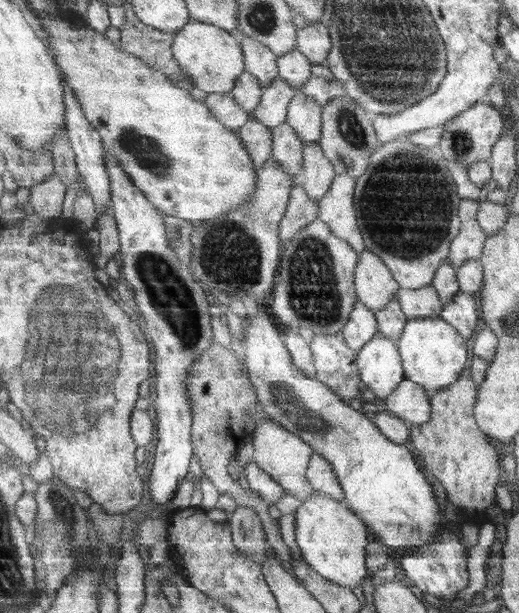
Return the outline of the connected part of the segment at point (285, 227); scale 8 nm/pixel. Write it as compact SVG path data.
M296 184L291 192L291 199L285 217L280 223L281 240L286 242L300 231L304 230L308 224L319 218L319 202L312 200L302 184Z

